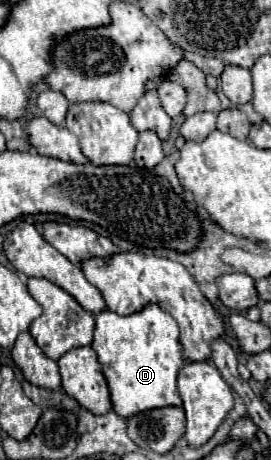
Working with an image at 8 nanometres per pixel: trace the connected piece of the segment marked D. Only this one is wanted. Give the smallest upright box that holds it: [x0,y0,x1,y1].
[92,303,186,419]

